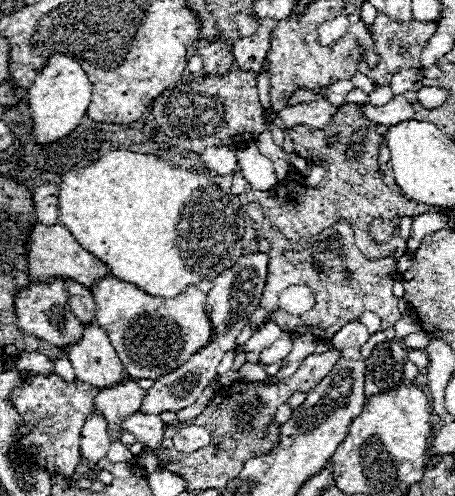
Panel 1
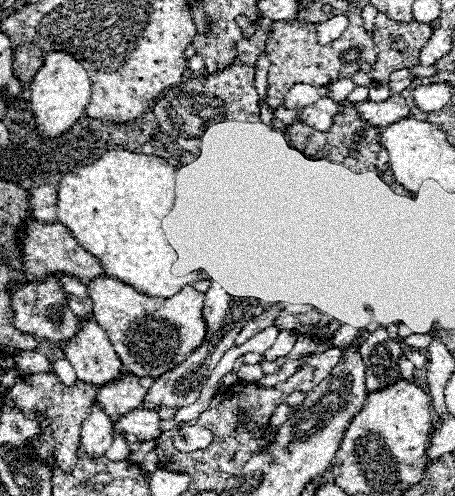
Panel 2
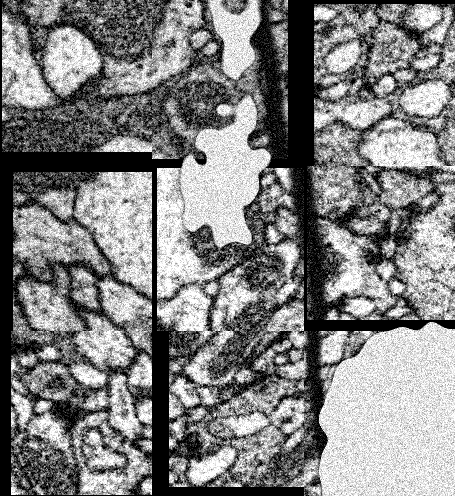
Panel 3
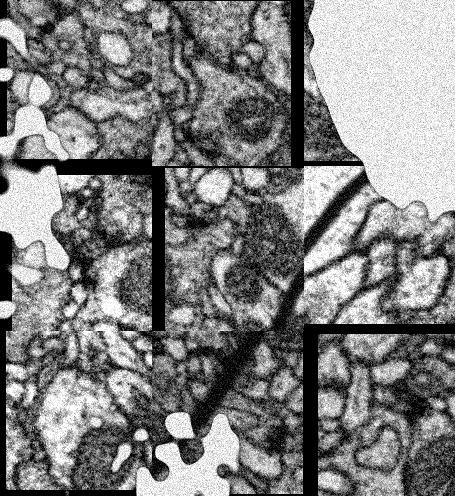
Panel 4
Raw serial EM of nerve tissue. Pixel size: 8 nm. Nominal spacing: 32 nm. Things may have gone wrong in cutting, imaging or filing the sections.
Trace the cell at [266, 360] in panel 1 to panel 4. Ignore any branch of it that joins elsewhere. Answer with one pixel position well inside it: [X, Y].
[166, 345]

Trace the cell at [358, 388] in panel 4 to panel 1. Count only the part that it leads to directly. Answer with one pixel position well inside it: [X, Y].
[95, 441]

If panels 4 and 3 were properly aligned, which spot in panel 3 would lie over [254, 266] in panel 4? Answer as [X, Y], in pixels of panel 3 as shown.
[249, 252]

